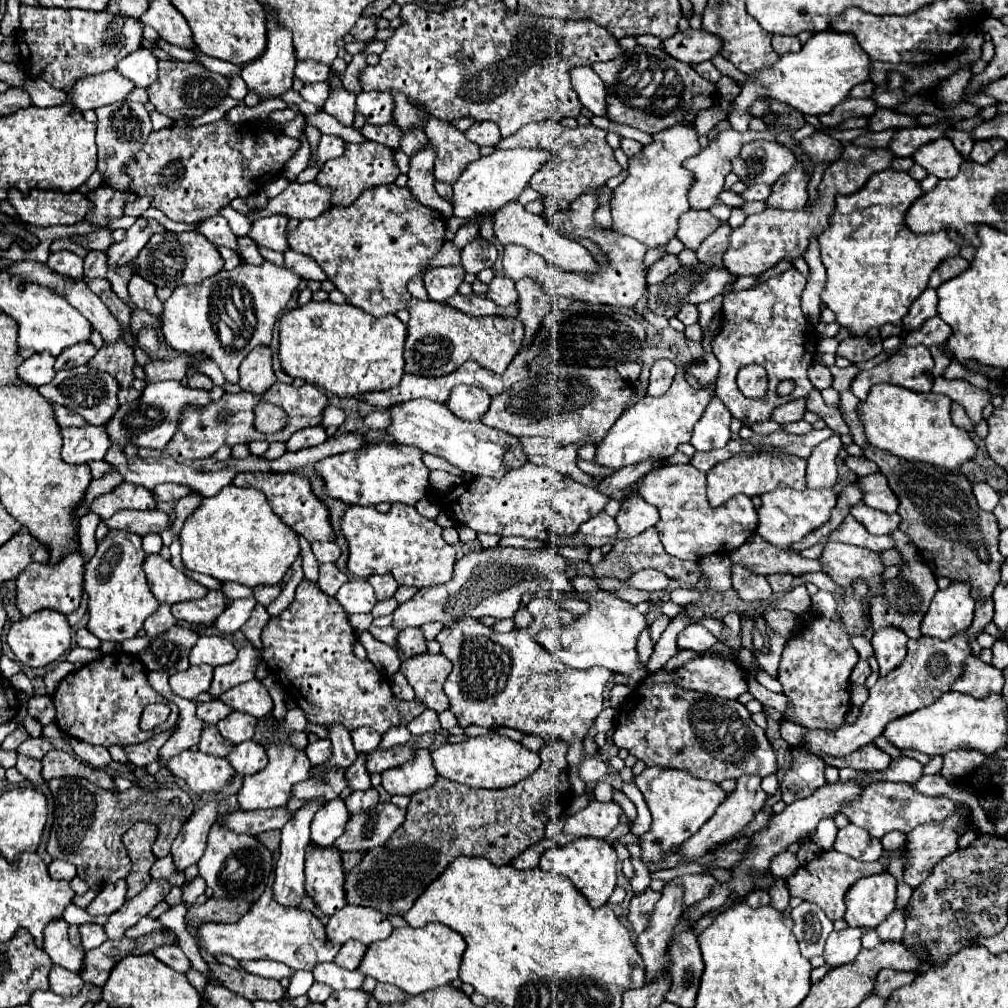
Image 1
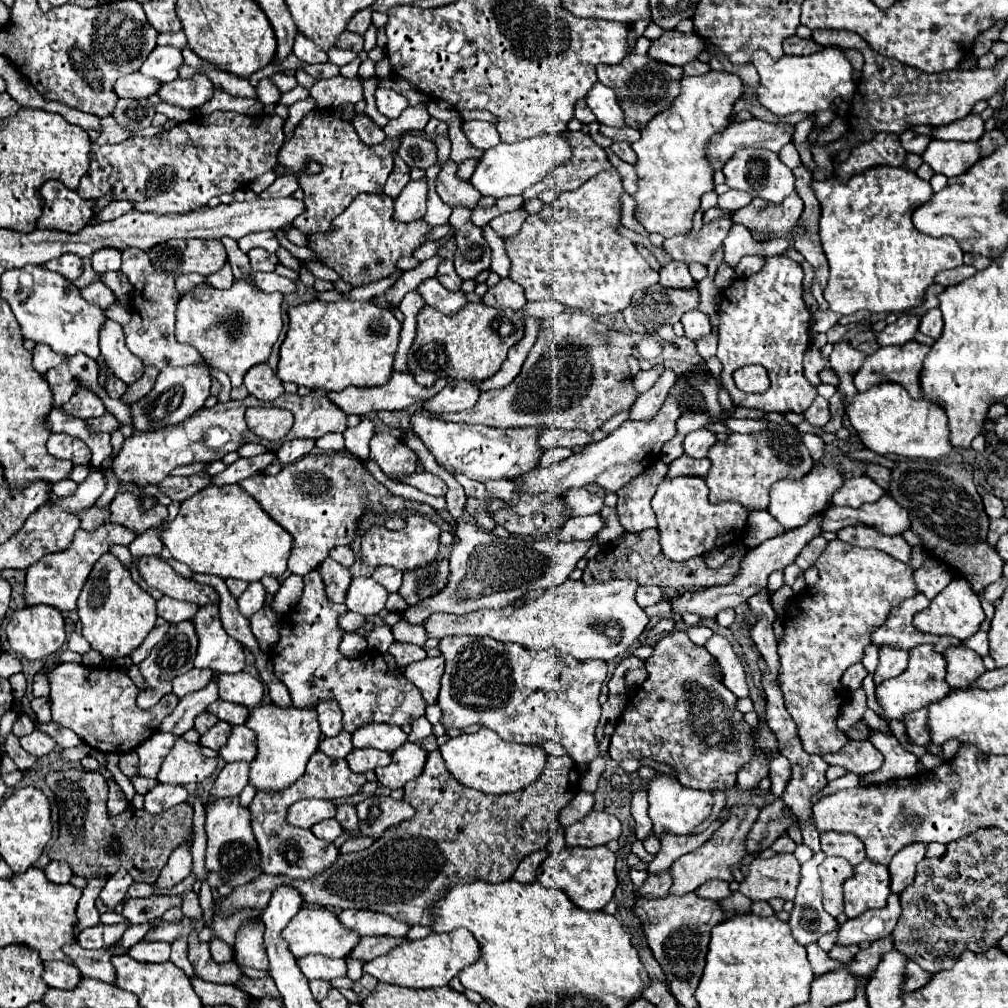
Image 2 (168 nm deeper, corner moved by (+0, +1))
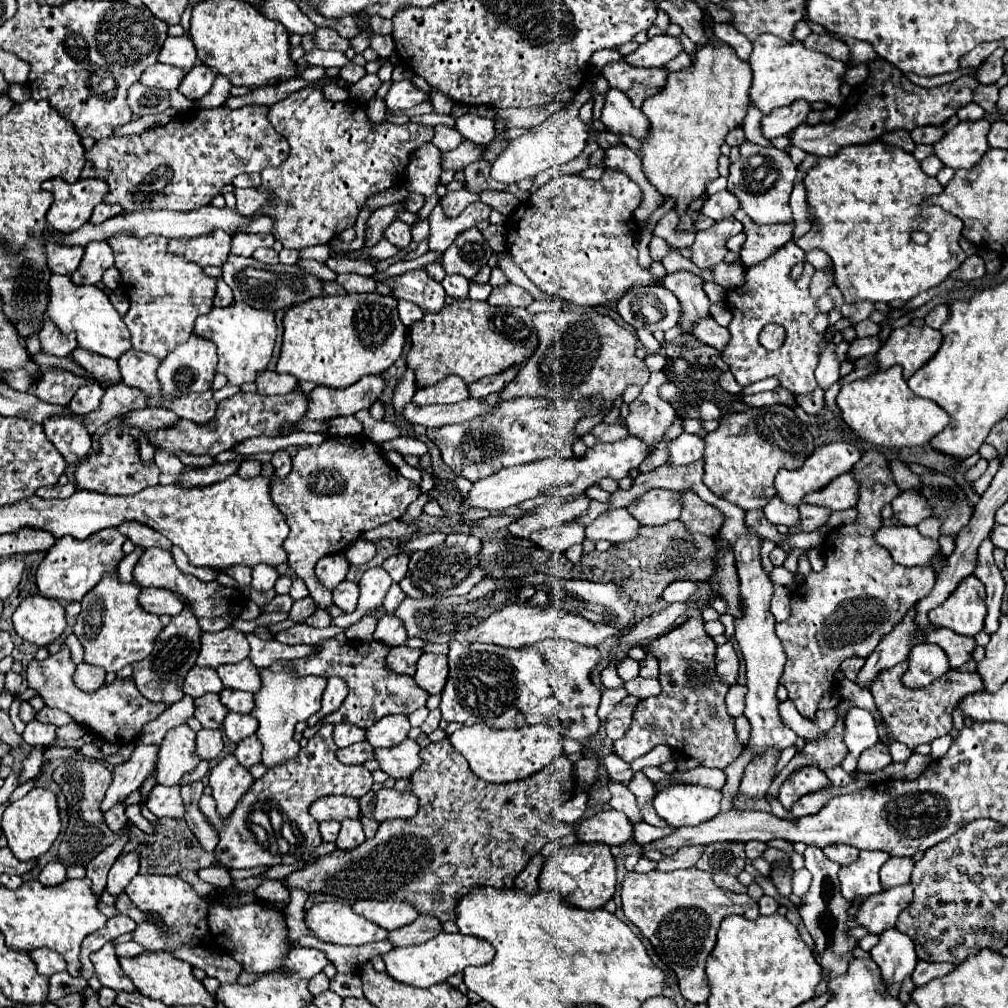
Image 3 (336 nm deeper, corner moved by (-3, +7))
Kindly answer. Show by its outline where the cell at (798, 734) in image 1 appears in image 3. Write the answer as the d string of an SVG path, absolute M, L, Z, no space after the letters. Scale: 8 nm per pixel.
M879 741L879 743L875 743L873 747L869 747L867 751L861 753L857 771L861 771L861 773L875 773L879 769L885 769L889 763L891 763L889 747Z

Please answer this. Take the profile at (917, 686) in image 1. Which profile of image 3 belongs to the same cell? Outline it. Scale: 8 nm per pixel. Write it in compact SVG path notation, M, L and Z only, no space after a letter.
M929 643L913 645L907 663L909 669L903 675L903 683L911 689L925 687L949 671L945 651L939 645L929 645Z

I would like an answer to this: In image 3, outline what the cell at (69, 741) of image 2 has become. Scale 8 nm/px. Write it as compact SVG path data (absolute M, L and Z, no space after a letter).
M43 707L41 711L37 711L37 719L39 719L41 723L53 723L53 725L57 725L57 727L67 725L67 723L73 721L73 719L67 717L67 713L63 713L63 711L59 711L59 709L49 709L49 707Z

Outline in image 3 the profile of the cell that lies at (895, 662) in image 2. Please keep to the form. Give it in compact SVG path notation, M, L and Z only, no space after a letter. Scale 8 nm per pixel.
M901 661L891 669L883 671L881 675L877 675L877 679L871 685L871 695L875 699L877 713L881 715L887 727L887 735L895 741L901 741L909 749L915 749L921 743L931 743L937 737L949 735L949 731L953 729L951 713L957 707L957 703L969 693L983 691L983 681L977 673L961 673L961 671L947 671L945 677L939 677L937 681L933 681L933 685L925 689L905 689L901 681L905 671L907 661Z

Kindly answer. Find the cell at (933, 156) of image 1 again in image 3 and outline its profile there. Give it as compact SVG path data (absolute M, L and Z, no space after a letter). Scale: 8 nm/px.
M959 121L947 135L935 143L935 155L951 169L971 169L989 151L987 133L991 123L981 121Z

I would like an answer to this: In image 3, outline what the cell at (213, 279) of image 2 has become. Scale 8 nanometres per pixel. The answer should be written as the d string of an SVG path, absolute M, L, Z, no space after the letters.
M217 277L217 295L215 295L215 307L225 307L233 303L233 293L231 289L225 285L225 281L221 277Z

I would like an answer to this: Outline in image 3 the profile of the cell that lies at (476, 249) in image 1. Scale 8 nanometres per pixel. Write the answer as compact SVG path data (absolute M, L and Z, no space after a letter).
M473 227L451 243L451 247L441 257L441 265L447 275L463 275L467 279L473 279L475 273L487 265L491 255L493 251L483 239L481 231Z

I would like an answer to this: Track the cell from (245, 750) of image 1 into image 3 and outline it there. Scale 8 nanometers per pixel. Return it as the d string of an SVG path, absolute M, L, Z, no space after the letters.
M227 713L225 721L223 721L223 727L225 727L225 735L233 741L233 743L239 743L241 739L253 735L257 731L257 719L251 717L251 715L237 715L237 713Z

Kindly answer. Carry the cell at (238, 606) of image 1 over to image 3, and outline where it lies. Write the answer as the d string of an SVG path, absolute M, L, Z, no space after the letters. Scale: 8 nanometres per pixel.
M257 565L255 569L253 569L253 581L251 581L251 587L255 587L257 591L269 591L269 589L273 589L273 585L275 585L275 581L279 579L279 573L277 573L277 569L275 567L271 567L271 565Z

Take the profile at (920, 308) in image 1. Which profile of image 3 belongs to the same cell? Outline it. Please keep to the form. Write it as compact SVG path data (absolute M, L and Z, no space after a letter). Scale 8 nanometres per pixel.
M869 337L869 339L853 339L849 343L849 349L847 349L847 357L849 359L859 359L859 357L865 357L865 355L871 355L879 351L879 337Z

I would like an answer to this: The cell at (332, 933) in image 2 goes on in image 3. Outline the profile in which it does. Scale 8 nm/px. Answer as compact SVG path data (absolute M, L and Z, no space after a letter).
M319 903L305 913L305 923L321 941L335 945L365 945L387 939L387 929L353 913L345 903Z

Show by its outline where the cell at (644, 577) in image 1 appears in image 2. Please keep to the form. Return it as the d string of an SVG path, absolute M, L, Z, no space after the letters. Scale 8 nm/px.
M568 579L566 583L562 583L562 585L558 585L558 587L548 589L548 591L546 591L546 595L542 595L540 599L526 601L522 607L514 607L514 605L510 605L510 607L504 607L502 611L488 611L488 609L486 609L486 611L476 611L476 613L470 613L470 615L462 615L462 617L456 617L456 615L432 615L432 617L424 623L424 627L426 627L426 631L428 631L428 635L430 635L430 637L438 637L438 639L448 637L448 635L482 635L482 637L494 637L496 641L502 641L502 643L520 643L520 645L524 645L524 647L526 647L526 651L534 651L527 649L536 649L536 651L538 651L538 649L548 649L542 650L542 653L561 653L560 651L562 651L562 653L572 655L572 657L574 657L574 659L578 659L578 661L590 661L590 659L612 661L612 659L616 659L618 655L626 653L626 651L632 647L632 643L634 643L634 641L638 641L640 633L644 631L644 627L646 627L646 625L648 625L648 621L650 621L650 619L646 617L646 613L638 607L636 599L634 599L636 587L638 587L638 581L636 581L636 579L612 579L612 581L606 581L606 583L594 583L594 585L586 585L586 583L582 583L582 581L572 581L572 579Z

